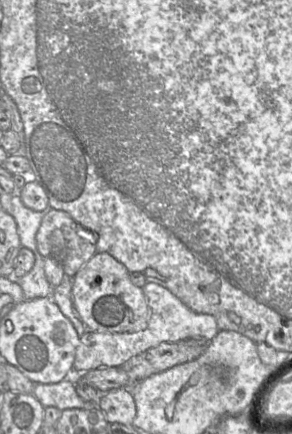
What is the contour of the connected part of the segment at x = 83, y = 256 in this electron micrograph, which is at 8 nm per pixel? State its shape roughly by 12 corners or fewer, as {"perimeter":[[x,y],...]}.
{"perimeter":[[48,208],[36,235],[40,255],[67,277],[94,256],[96,238]]}

